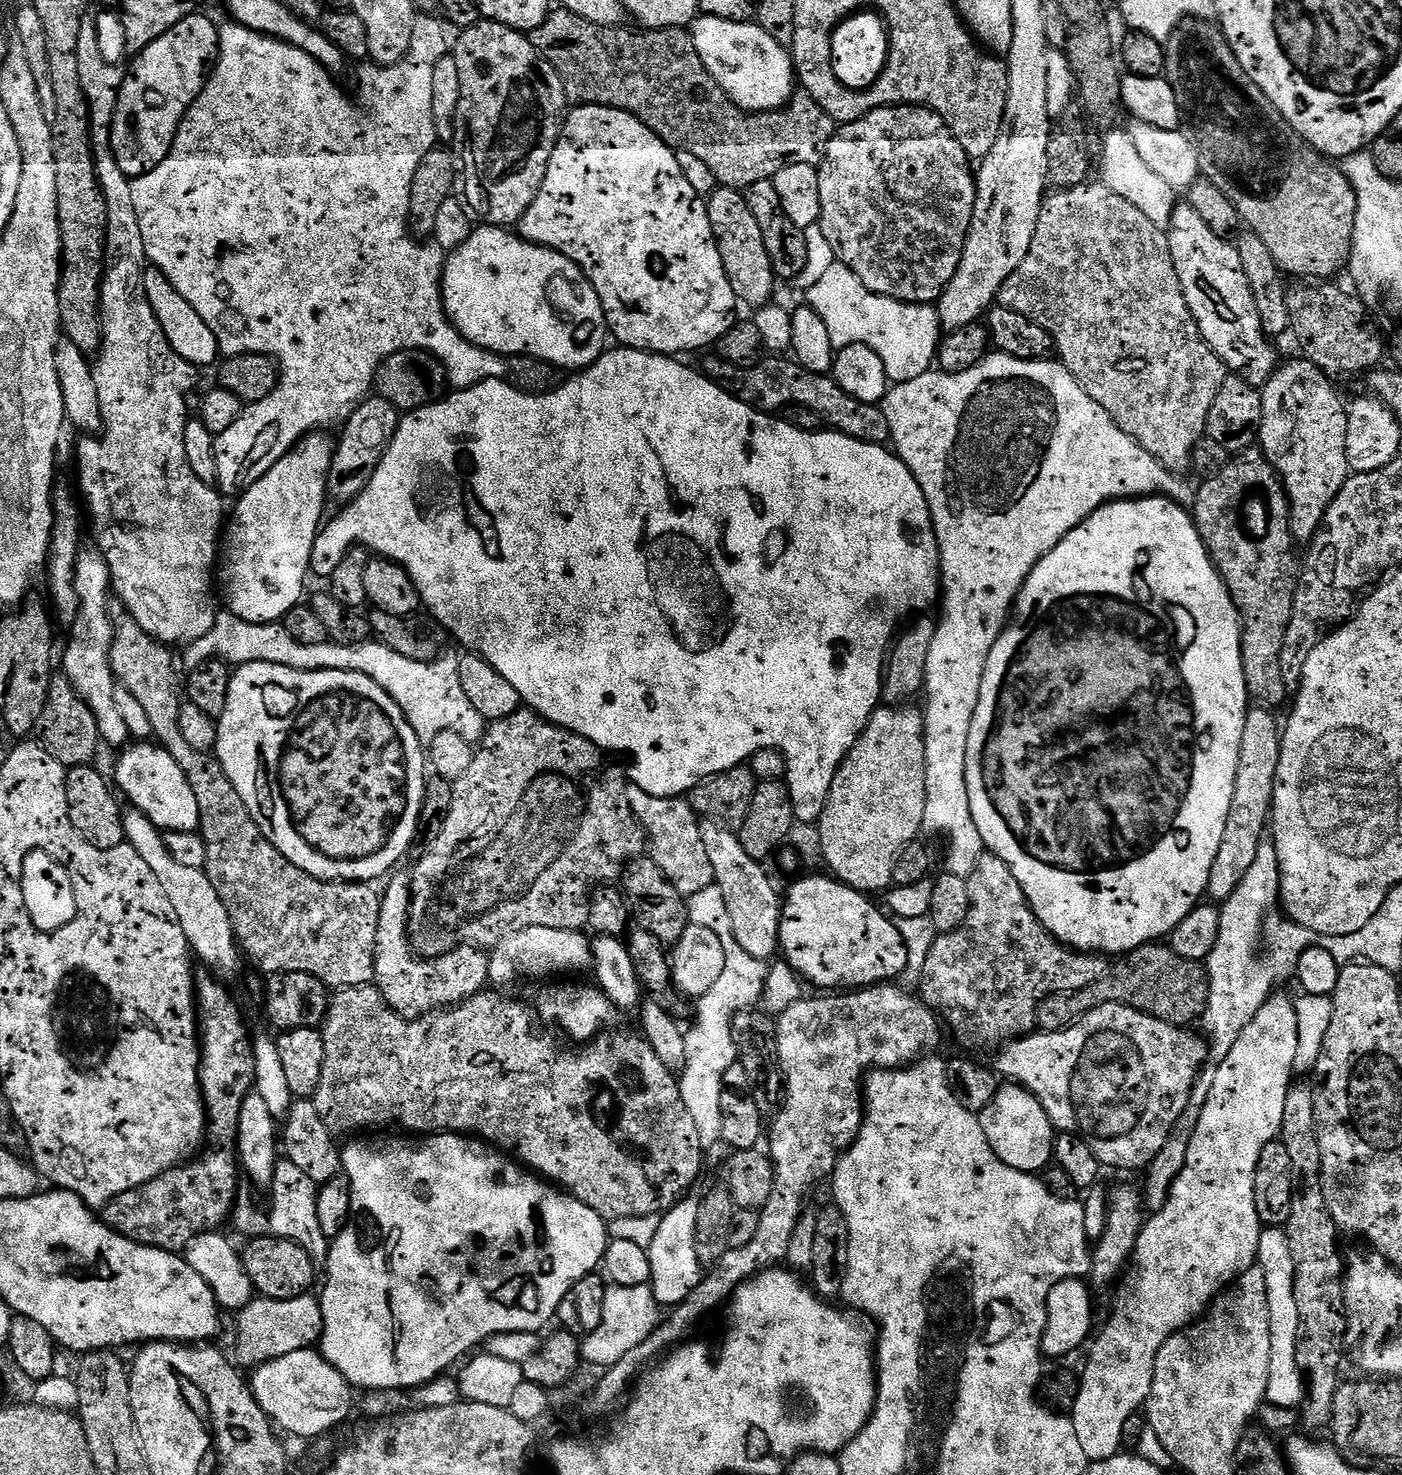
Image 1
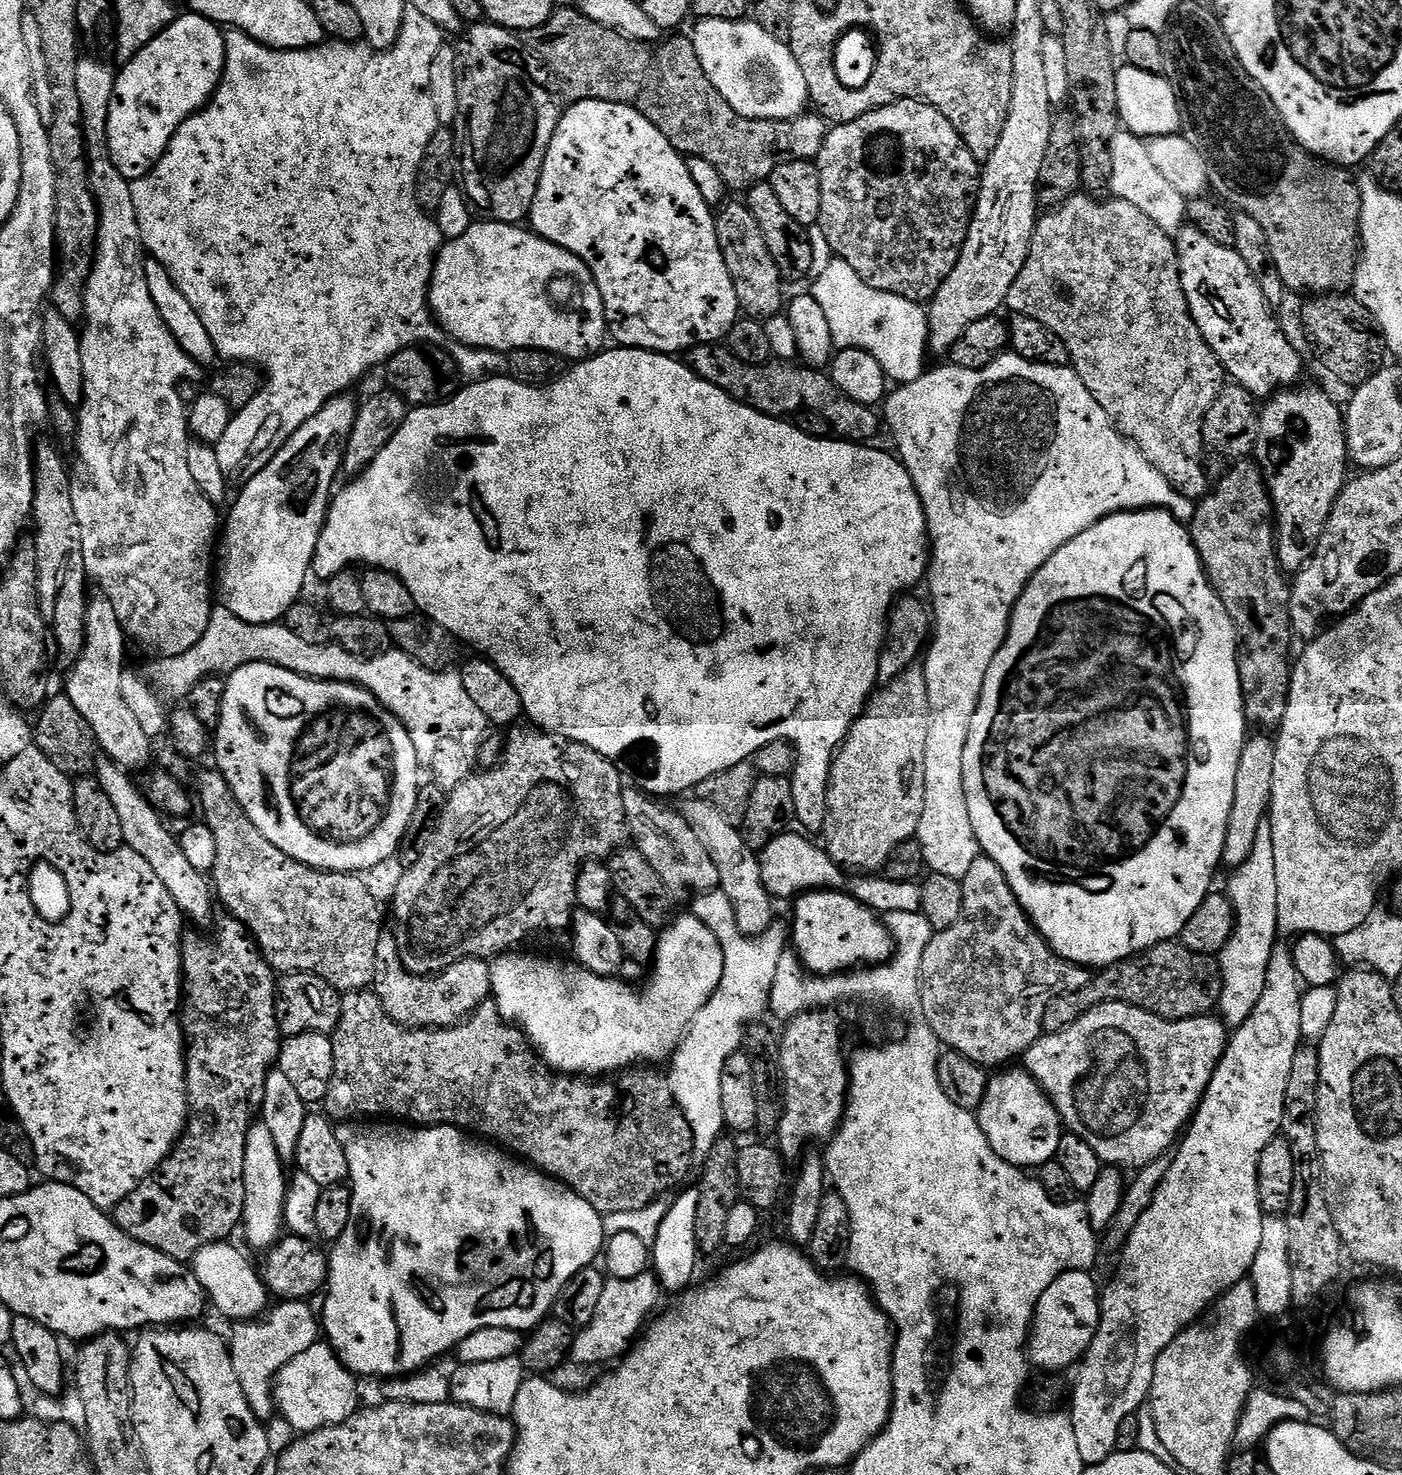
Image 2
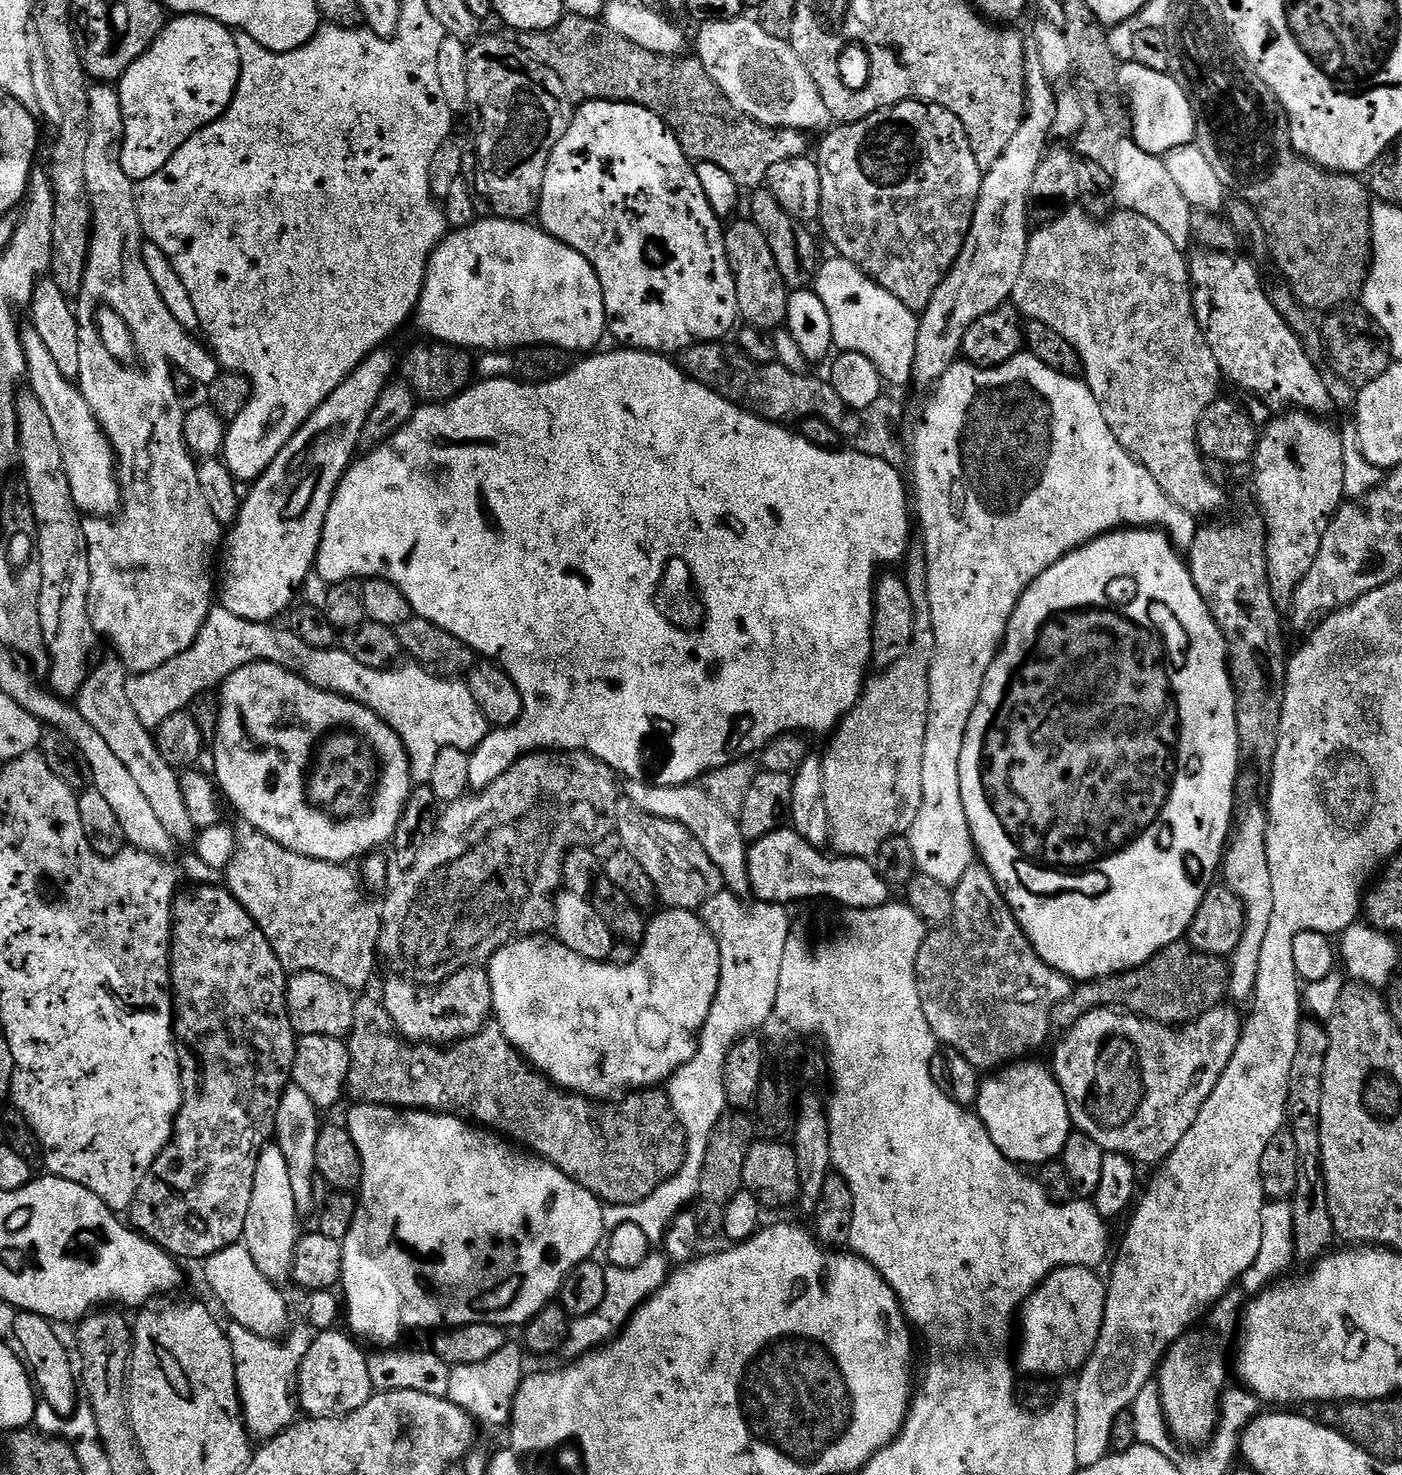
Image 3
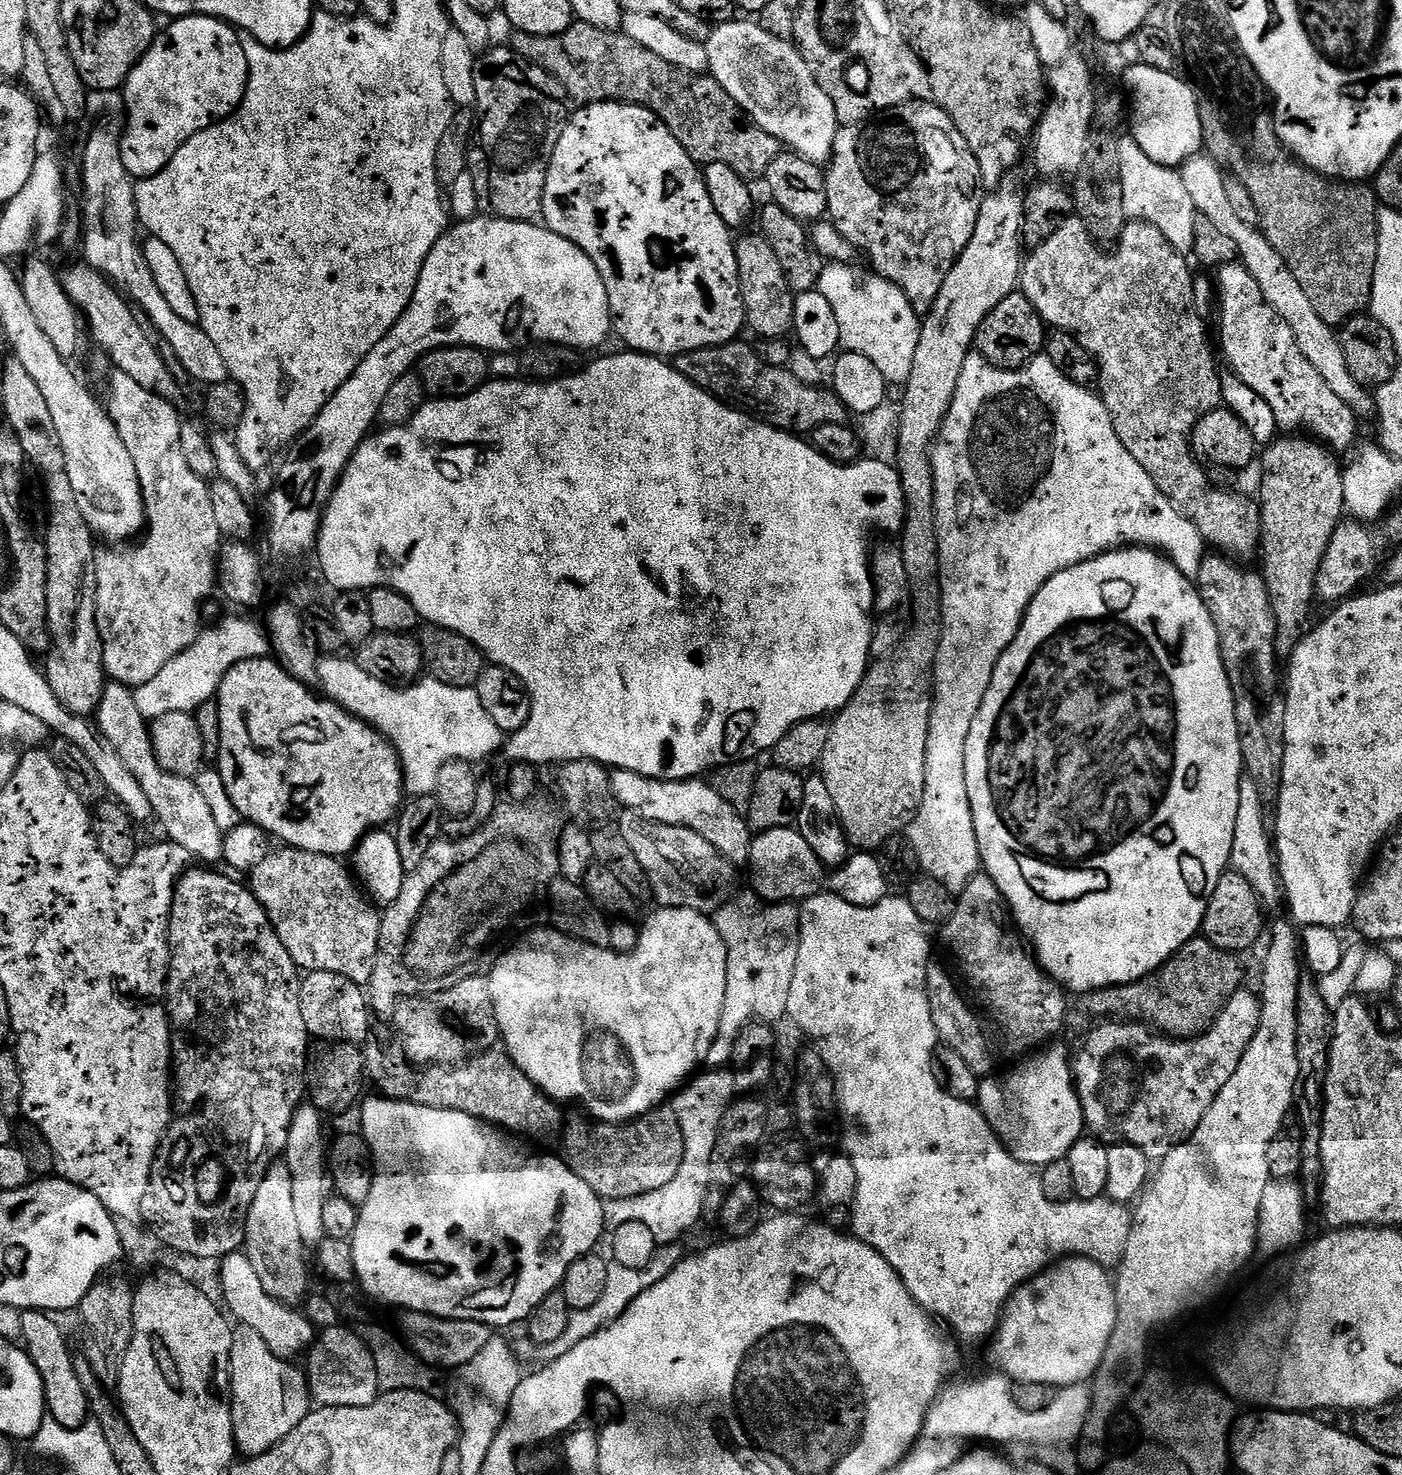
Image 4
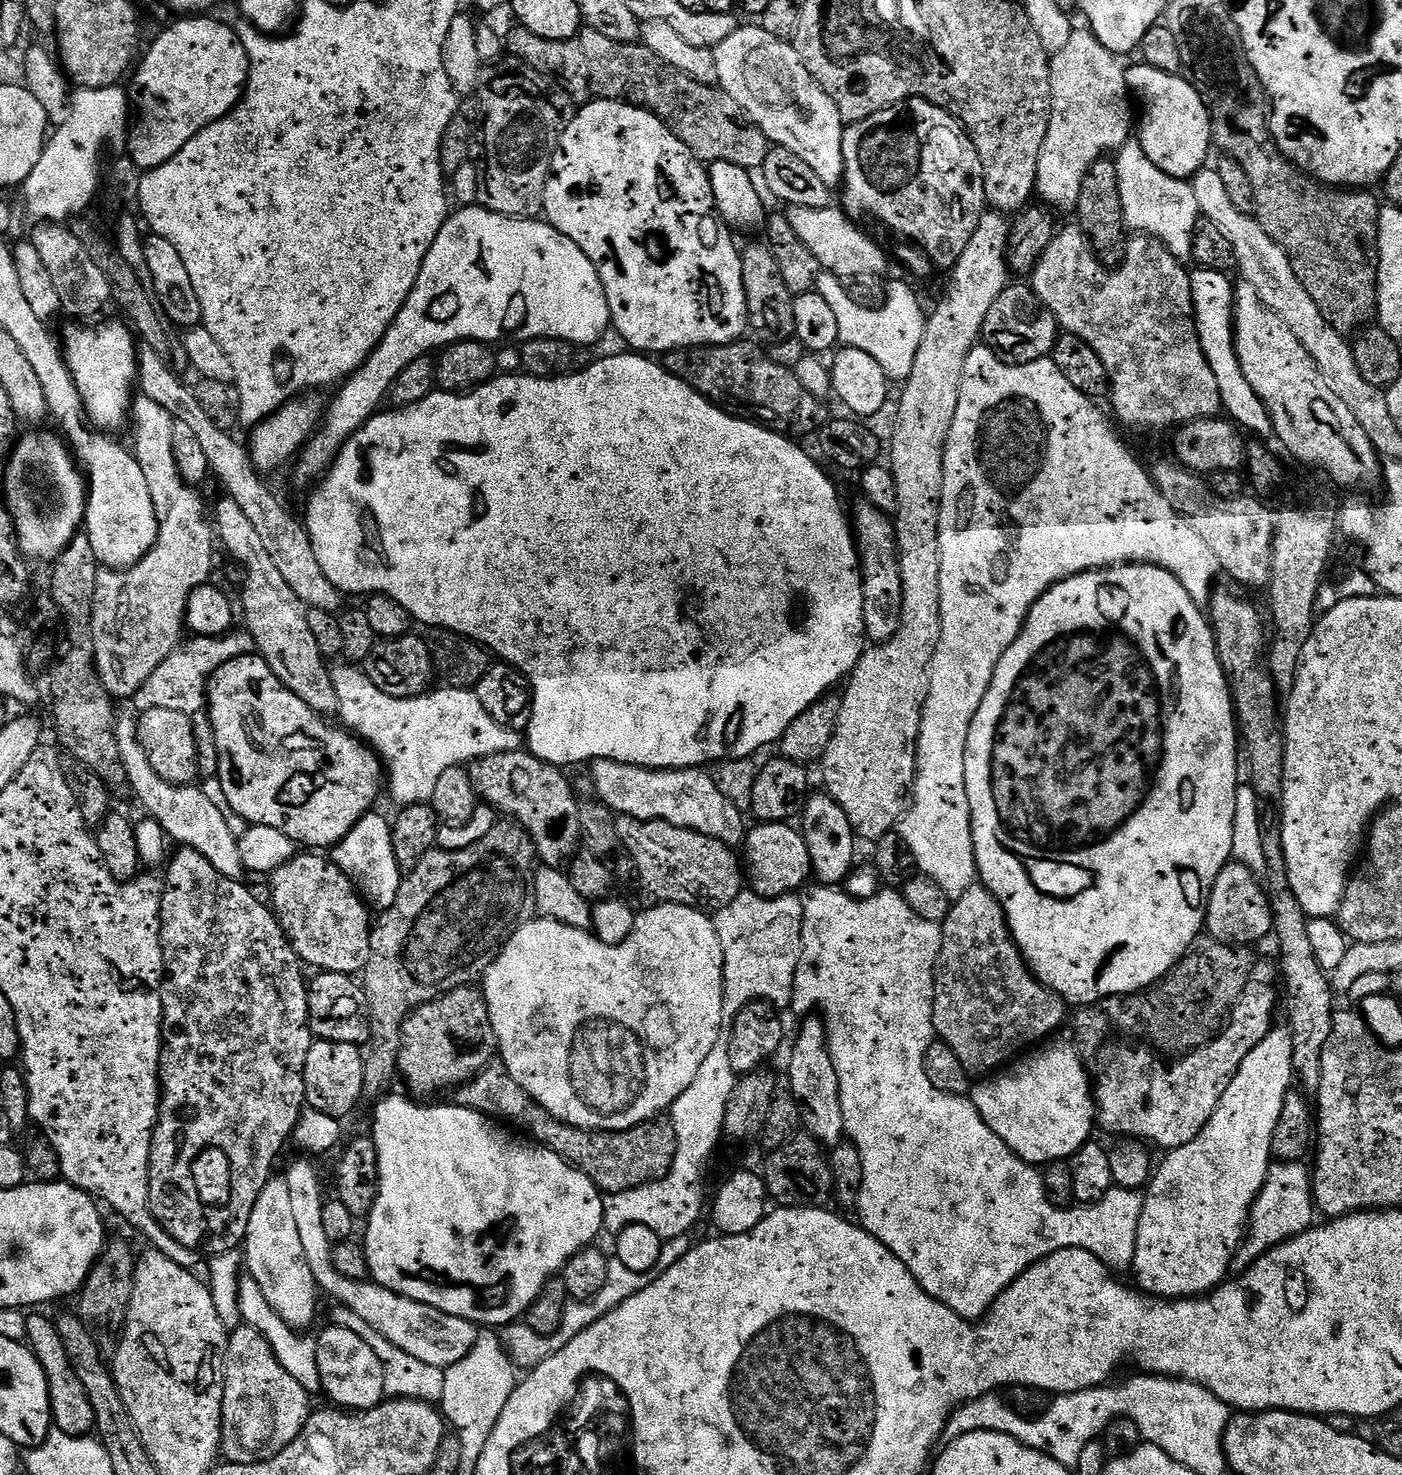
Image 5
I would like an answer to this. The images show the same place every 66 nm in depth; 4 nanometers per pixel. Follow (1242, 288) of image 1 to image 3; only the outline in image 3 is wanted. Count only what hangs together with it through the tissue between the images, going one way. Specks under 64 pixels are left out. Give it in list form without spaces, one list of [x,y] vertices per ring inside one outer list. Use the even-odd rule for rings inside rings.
[[[1200,250],[1197,251],[1196,257],[1191,257],[1190,260],[1190,275],[1192,278],[1192,305],[1196,311],[1196,321],[1200,323],[1200,329],[1204,331],[1204,337],[1206,342],[1210,346],[1210,350],[1214,350],[1214,358],[1218,362],[1221,373],[1225,377],[1228,376],[1237,384],[1240,388],[1245,388],[1246,391],[1252,392],[1253,397],[1259,398],[1268,405],[1269,409],[1272,410],[1303,410],[1311,412],[1313,414],[1328,414],[1332,408],[1332,396],[1328,393],[1328,384],[1324,381],[1322,373],[1316,369],[1316,364],[1313,357],[1310,355],[1307,348],[1304,347],[1301,337],[1297,336],[1296,331],[1292,329],[1292,326],[1284,321],[1284,316],[1272,305],[1272,298],[1269,289],[1264,289],[1264,284],[1260,281],[1260,272],[1255,268],[1253,261],[1244,254],[1233,254],[1230,252],[1209,252]]]

